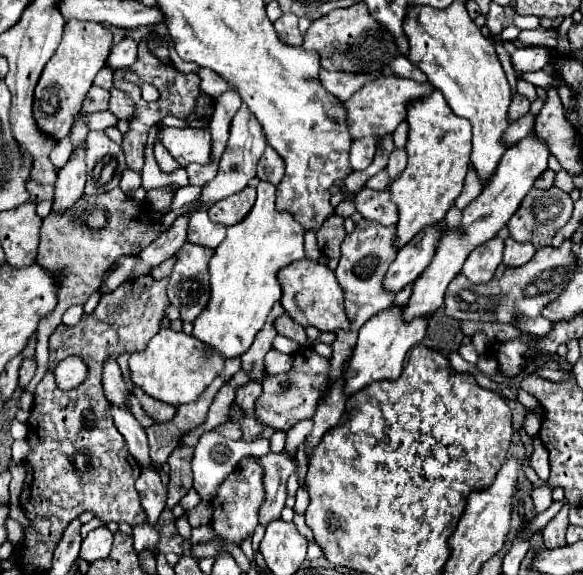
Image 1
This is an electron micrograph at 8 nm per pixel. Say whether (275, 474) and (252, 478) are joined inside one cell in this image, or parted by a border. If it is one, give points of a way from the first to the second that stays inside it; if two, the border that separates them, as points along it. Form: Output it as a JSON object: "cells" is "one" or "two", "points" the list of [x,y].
{"cells":"two","points":[[259,524],[259,514],[261,512],[262,505],[265,503],[266,500],[265,468],[261,466],[260,459]]}

